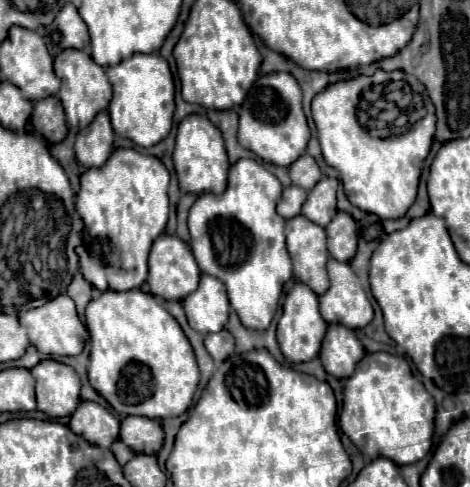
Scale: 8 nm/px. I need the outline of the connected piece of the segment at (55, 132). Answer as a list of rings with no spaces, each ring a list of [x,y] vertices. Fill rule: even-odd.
[[[48,97],[44,101],[34,101],[32,127],[48,143],[60,143],[68,133],[62,103],[56,97]]]

